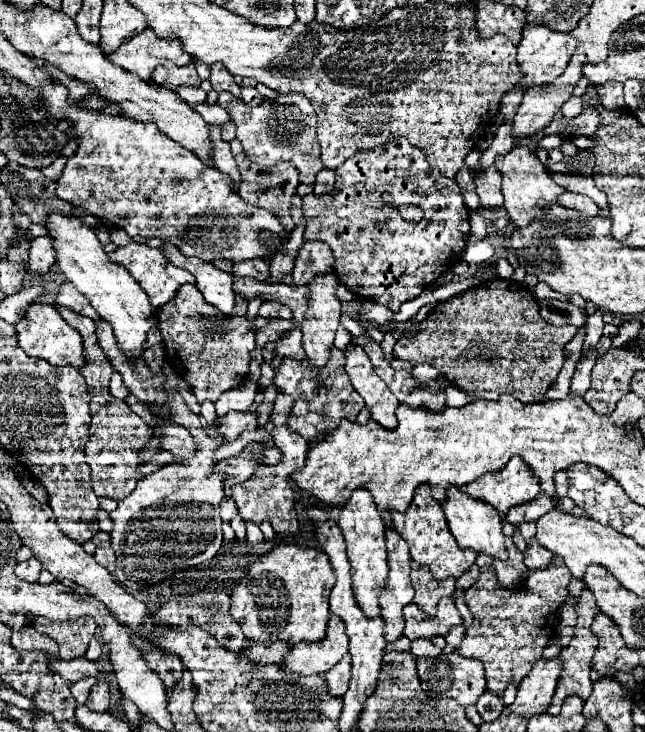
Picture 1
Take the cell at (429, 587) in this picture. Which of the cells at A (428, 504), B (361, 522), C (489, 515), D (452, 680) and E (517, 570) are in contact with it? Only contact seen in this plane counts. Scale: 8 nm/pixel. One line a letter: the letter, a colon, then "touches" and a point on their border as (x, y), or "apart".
A: touches (430, 571)
B: apart
C: apart
D: apart
E: apart

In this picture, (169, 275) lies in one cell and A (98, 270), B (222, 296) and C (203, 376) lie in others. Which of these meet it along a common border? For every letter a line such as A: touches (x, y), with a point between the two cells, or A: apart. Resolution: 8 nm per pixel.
A: touches (134, 279)
B: touches (177, 266)
C: touches (174, 293)

